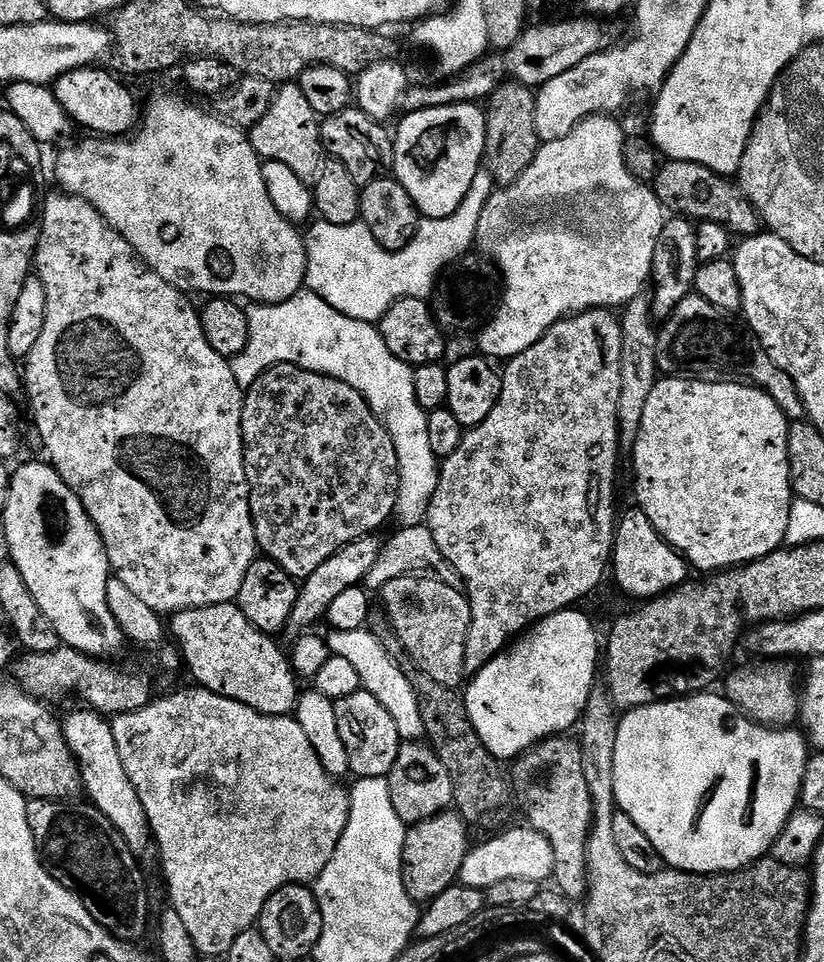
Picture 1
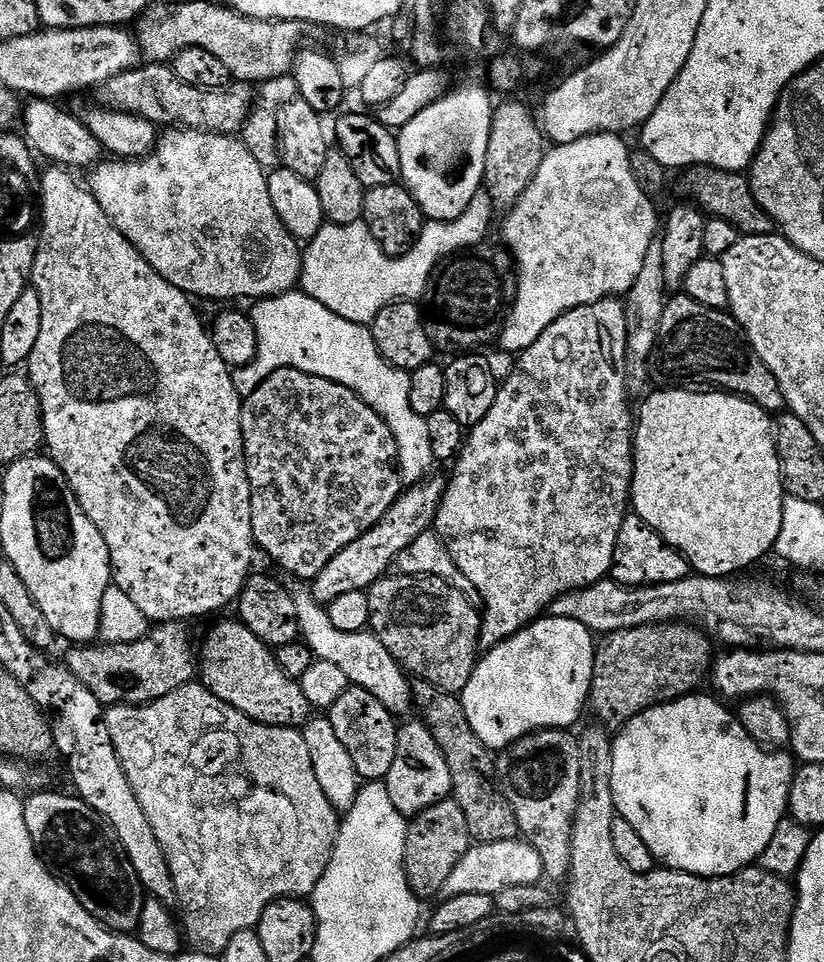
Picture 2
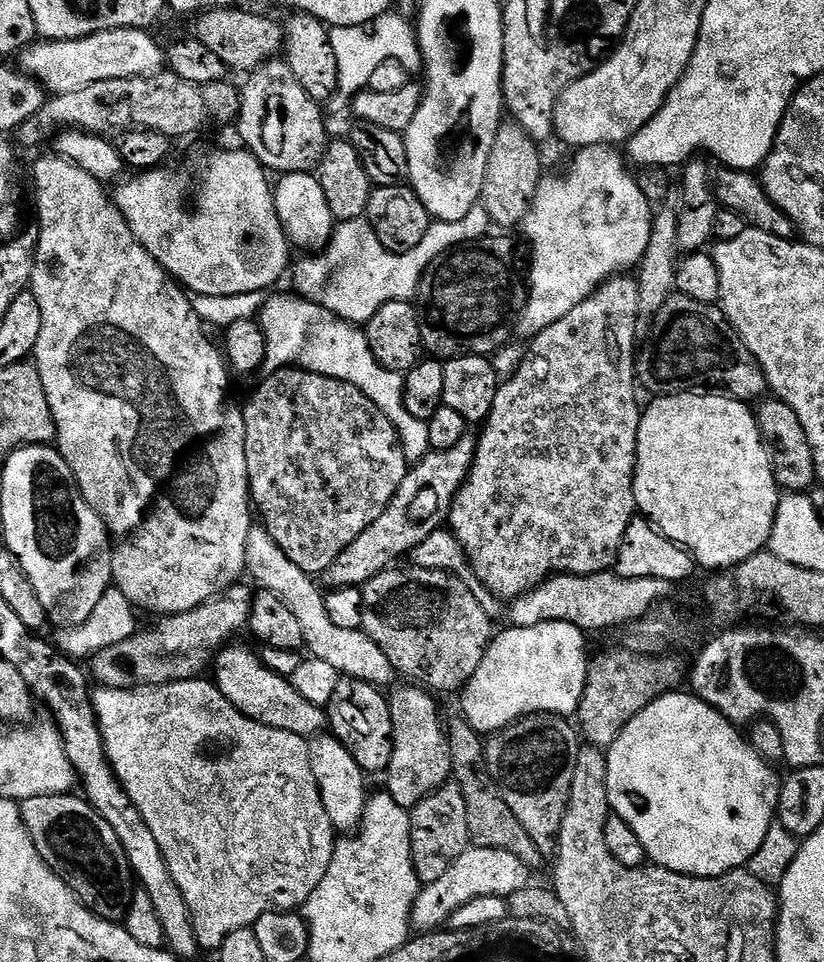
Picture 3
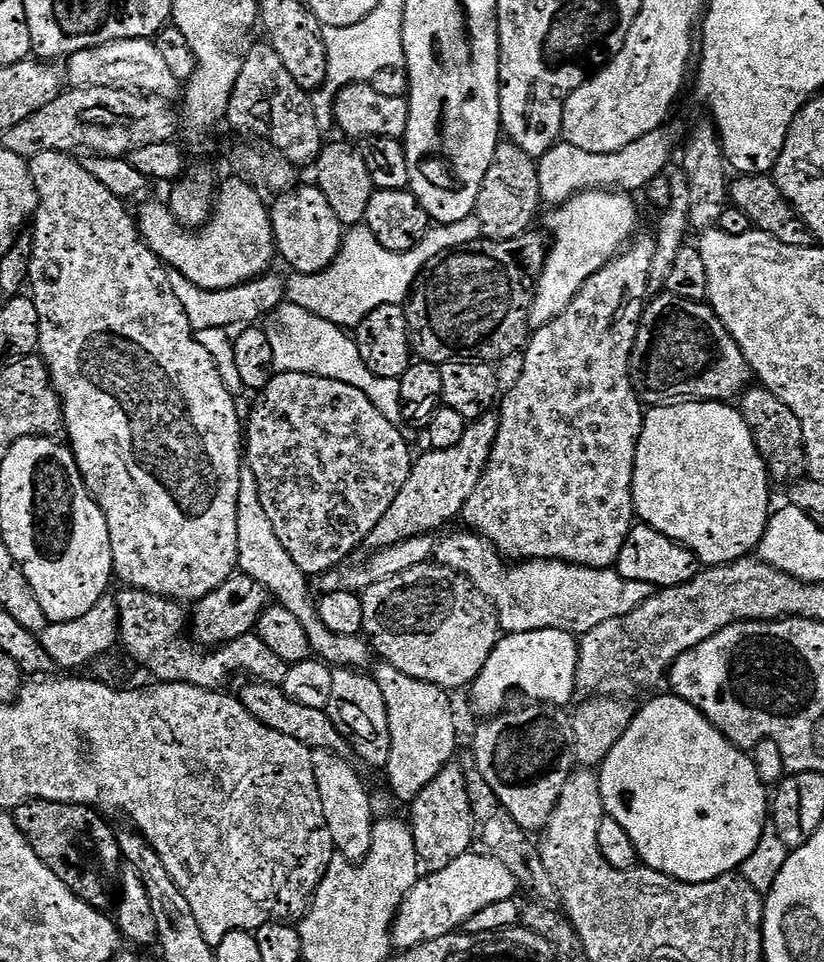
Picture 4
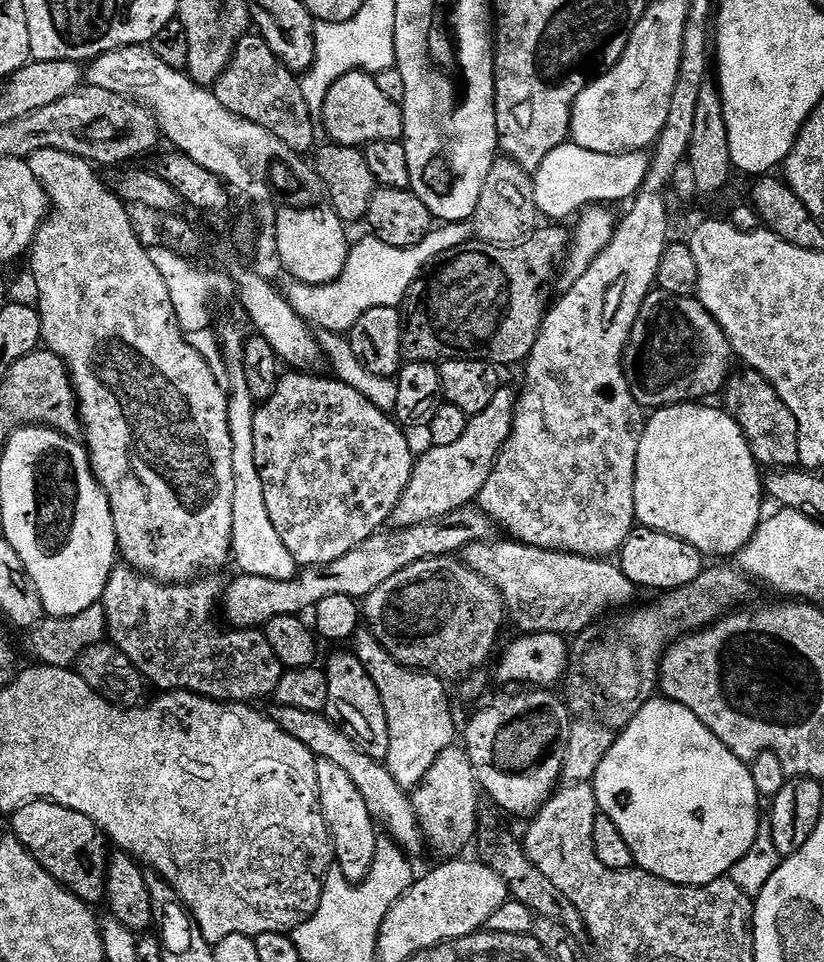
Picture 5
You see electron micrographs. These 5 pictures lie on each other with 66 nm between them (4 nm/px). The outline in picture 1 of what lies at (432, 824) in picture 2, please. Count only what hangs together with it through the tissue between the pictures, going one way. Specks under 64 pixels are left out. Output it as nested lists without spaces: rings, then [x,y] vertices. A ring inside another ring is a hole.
[[[455,810],[439,812],[434,818],[426,818],[426,822],[418,822],[408,828],[406,842],[402,846],[402,878],[406,894],[410,894],[417,905],[427,905],[429,900],[438,898],[442,890],[459,881],[462,862],[466,862],[470,851],[468,832],[470,826]]]

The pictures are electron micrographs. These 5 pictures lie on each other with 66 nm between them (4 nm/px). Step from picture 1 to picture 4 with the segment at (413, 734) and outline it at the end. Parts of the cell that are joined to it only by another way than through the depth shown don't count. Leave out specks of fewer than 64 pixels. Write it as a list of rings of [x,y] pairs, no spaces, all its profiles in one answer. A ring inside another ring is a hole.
[[[246,466],[241,467],[238,486],[238,558],[239,571],[262,582],[262,586],[266,586],[266,590],[274,597],[275,603],[290,610],[290,614],[294,614],[294,618],[302,622],[302,630],[306,630],[306,638],[310,638],[313,657],[323,660],[333,669],[364,670],[369,667],[368,663],[373,663],[374,653],[363,635],[334,634],[334,630],[326,630],[326,626],[322,626],[322,618],[316,609],[317,601],[314,596],[312,600],[313,589],[310,587],[309,577],[301,568],[294,566],[294,558],[290,558],[290,554],[286,554],[286,546],[278,542],[278,534],[274,534],[274,526],[270,526],[270,518],[262,506],[258,482]]]

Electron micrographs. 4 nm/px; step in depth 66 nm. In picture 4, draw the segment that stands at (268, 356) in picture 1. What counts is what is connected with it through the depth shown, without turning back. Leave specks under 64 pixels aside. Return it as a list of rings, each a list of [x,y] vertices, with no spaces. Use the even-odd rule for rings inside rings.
[[[284,302],[274,312],[272,328],[267,329],[270,346],[274,350],[274,369],[276,372],[301,372],[311,376],[330,378],[338,382],[346,382],[346,386],[354,386],[354,390],[362,390],[390,422],[403,425],[402,406],[400,405],[400,381],[390,378],[378,378],[366,362],[362,362],[362,354],[358,354],[355,339],[345,329],[334,322],[326,322],[326,318],[318,318],[318,314],[310,314],[310,310],[302,310],[302,306]]]

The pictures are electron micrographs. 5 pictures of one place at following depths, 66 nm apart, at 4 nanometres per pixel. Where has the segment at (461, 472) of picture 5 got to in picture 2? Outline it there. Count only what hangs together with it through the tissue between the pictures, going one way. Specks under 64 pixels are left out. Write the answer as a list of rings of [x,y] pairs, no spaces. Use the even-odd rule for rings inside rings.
[[[433,474],[418,484],[405,487],[400,497],[386,510],[386,514],[370,530],[366,530],[357,540],[350,542],[322,570],[310,584],[312,596],[319,604],[328,605],[334,598],[347,592],[367,592],[372,585],[377,584],[389,575],[390,569],[395,565],[398,554],[418,538],[418,534],[429,531],[436,523],[438,506],[444,497],[446,480],[442,475]]]

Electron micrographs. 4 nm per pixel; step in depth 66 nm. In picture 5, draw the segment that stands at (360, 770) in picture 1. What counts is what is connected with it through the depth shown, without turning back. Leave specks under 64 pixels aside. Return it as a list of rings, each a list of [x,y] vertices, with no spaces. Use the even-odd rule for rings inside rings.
[[[351,651],[336,652],[328,660],[326,667],[328,677],[328,707],[326,715],[334,722],[334,726],[358,750],[370,754],[370,758],[387,761],[390,750],[390,730],[386,726],[386,710],[382,706],[382,698],[378,694],[378,686],[366,674],[366,666],[358,662],[358,658]]]

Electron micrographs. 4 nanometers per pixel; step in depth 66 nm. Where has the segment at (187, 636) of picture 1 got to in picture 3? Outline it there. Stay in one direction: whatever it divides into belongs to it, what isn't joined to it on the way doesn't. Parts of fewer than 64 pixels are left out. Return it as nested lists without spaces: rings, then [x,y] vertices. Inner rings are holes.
[[[232,642],[216,653],[214,661],[214,683],[216,689],[246,718],[274,730],[286,730],[305,738],[319,736],[329,727],[328,714],[324,708],[315,708],[298,690],[294,690],[291,679],[270,670],[259,655],[256,656],[240,642]]]

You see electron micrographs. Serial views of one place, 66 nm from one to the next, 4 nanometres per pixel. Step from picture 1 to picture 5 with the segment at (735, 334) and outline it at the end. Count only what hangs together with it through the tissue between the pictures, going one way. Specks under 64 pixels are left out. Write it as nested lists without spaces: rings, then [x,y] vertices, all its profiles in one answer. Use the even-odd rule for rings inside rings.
[[[654,290],[642,302],[642,310],[638,310],[634,330],[630,330],[628,345],[624,347],[624,377],[641,408],[669,408],[672,404],[704,402],[709,399],[707,396],[719,397],[734,371],[732,360],[734,353],[722,326],[700,305],[699,299]]]

